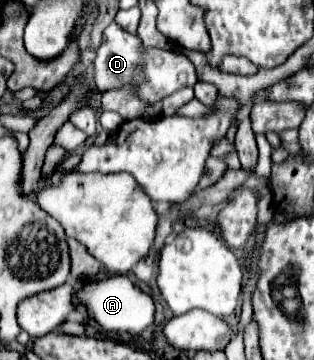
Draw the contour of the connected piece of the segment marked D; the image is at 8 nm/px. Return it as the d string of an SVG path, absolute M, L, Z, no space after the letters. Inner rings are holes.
M112 22L106 30L104 30L104 38L100 48L96 50L96 60L94 60L94 84L100 92L112 90L112 88L120 88L120 86L130 86L132 82L136 82L138 78L144 78L142 82L136 84L136 96L146 102L158 102L174 92L178 92L180 88L186 86L194 86L198 82L196 78L196 70L194 64L172 50L160 50L160 48L144 48L140 38L136 34L128 34L126 30L118 28L116 22Z

